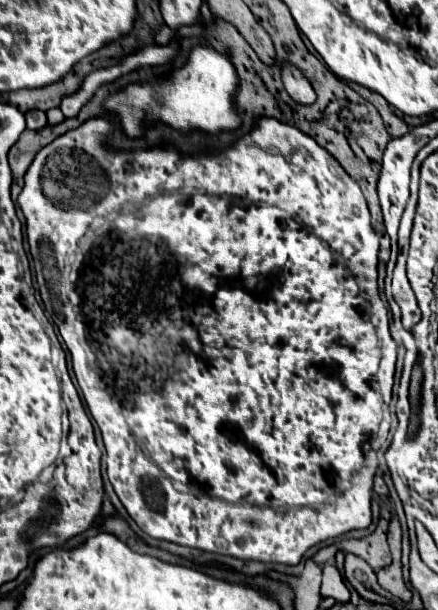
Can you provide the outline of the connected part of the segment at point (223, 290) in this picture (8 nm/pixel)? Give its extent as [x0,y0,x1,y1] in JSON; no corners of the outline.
[17,116,399,566]

